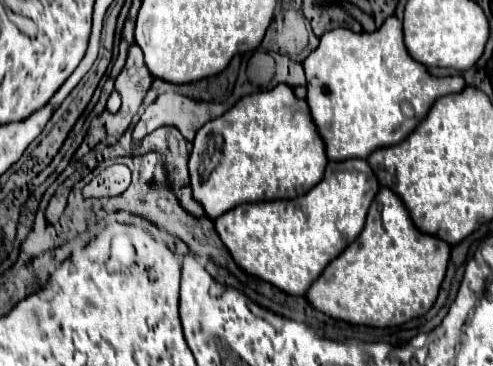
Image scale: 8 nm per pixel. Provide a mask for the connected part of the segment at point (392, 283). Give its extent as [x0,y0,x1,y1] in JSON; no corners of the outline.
[306,187,450,327]

